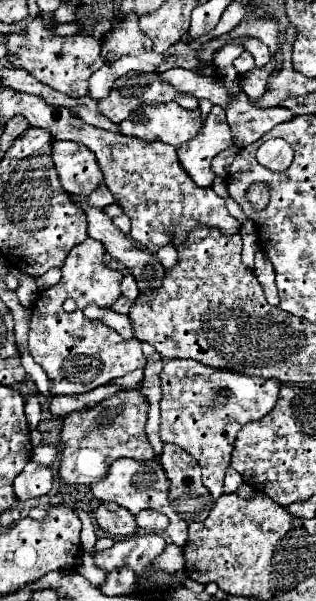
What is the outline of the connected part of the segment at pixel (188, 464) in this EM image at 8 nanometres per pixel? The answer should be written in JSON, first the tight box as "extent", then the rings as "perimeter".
{"extent":[160,443,214,523],"perimeter":[[[166,443],[160,463],[170,479],[170,507],[186,523],[204,521],[214,505],[210,491],[202,485],[198,461],[184,449]]]}

